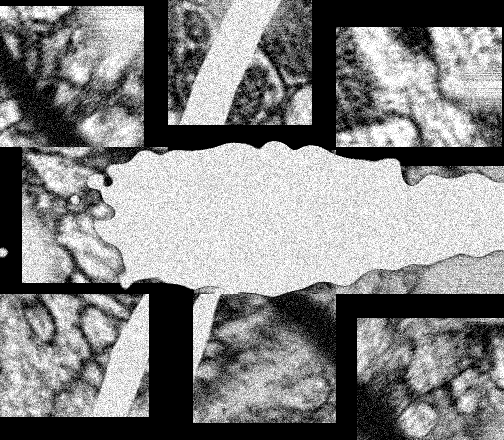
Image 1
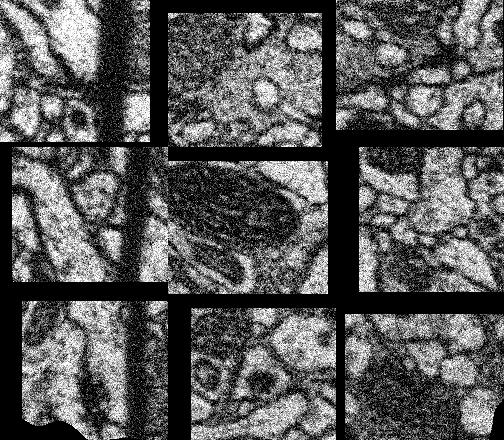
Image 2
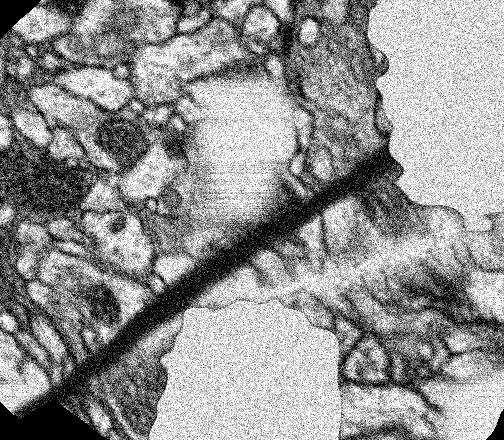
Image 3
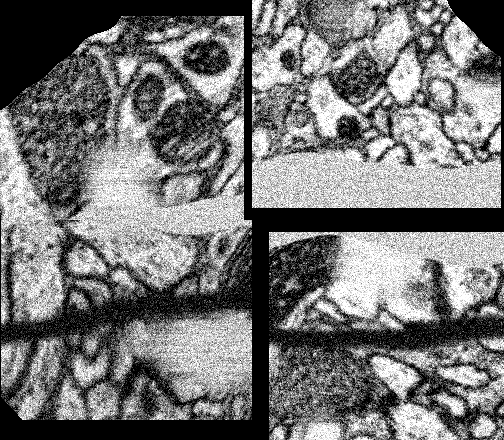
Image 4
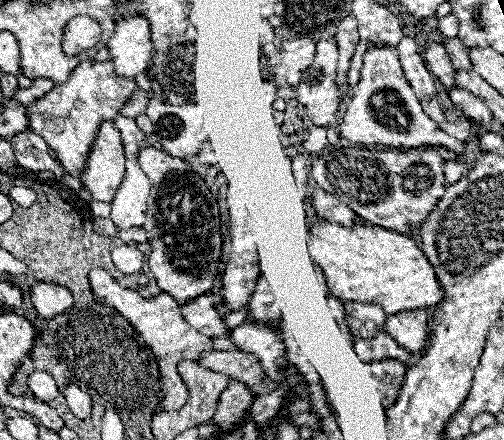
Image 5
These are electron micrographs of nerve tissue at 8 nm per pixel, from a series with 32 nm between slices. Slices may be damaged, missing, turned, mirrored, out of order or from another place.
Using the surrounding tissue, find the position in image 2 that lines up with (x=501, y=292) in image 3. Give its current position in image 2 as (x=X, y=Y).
(x=87, y=41)

